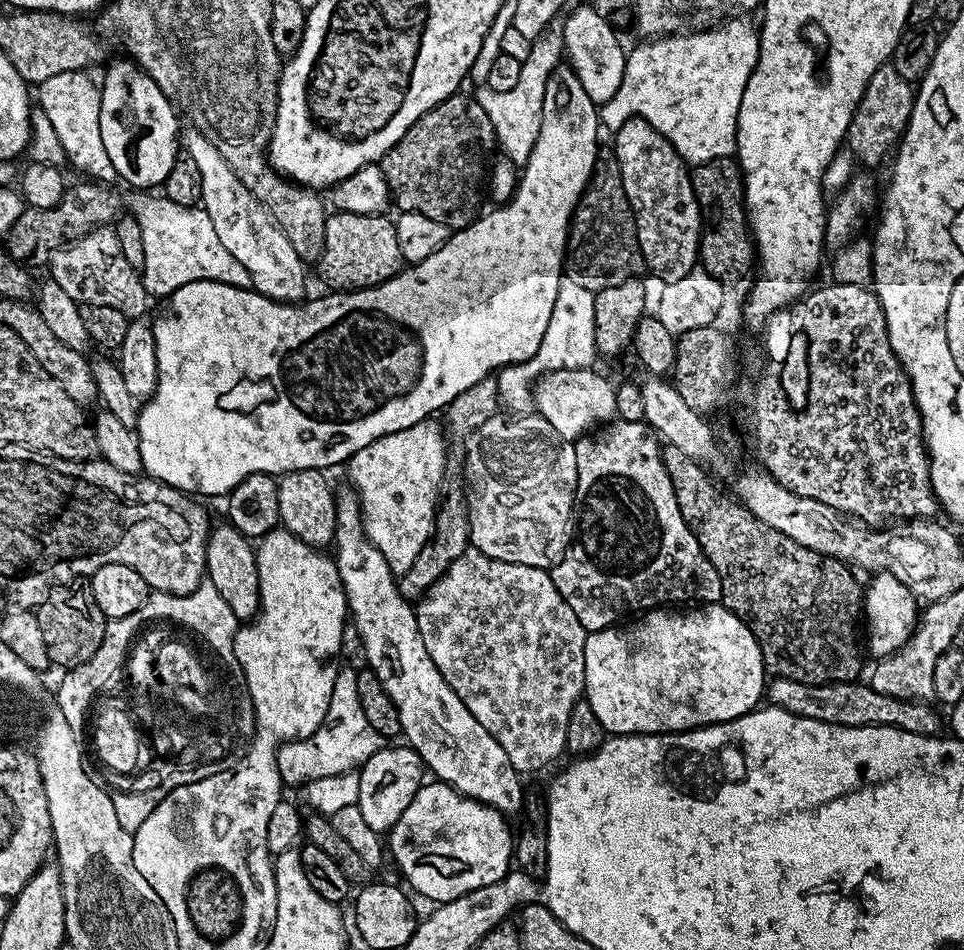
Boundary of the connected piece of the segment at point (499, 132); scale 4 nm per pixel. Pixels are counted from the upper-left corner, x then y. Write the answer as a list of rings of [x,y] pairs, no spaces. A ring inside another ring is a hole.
[[[555,18],[547,25],[539,37],[531,41],[528,54],[523,57],[521,77],[511,90],[498,93],[487,86],[475,91],[475,98],[490,118],[496,132],[499,147],[506,150],[505,155],[514,162],[528,160],[542,122],[542,102],[545,100],[546,82],[550,74],[562,62],[564,56],[564,23]]]

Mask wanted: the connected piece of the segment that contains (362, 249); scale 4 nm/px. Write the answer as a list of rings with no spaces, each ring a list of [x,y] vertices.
[[[333,211],[324,222],[324,249],[320,251],[320,276],[332,290],[377,288],[402,271],[395,223],[387,215]]]

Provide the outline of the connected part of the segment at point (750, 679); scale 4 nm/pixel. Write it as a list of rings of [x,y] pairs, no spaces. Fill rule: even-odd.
[[[723,603],[692,606],[687,611],[669,610],[667,607],[661,606],[645,611],[639,618],[633,620],[636,621],[626,625],[625,628],[620,628],[621,626],[603,628],[601,632],[588,633],[586,638],[583,695],[590,702],[594,714],[598,714],[598,722],[602,722],[605,733],[635,736],[646,732],[686,732],[689,728],[705,728],[707,724],[724,724],[727,720],[745,716],[761,703],[766,692],[766,673],[760,647],[752,631],[748,629],[748,625],[739,620],[730,609],[725,608]]]

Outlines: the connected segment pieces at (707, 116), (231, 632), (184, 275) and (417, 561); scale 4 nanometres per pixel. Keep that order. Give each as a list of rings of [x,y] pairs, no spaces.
[[[728,18],[711,28],[648,38],[640,43],[644,44],[627,53],[622,86],[618,86],[614,98],[599,105],[601,125],[614,134],[627,120],[635,116],[642,118],[650,122],[650,126],[658,130],[692,166],[731,157],[736,150],[736,123],[738,106],[742,106],[742,90],[746,90],[746,82],[760,57],[760,34],[754,24],[752,28],[748,18]]]
[[[201,582],[193,592],[185,596],[153,591],[149,595],[147,602],[138,610],[134,610],[134,614],[130,614],[126,618],[108,620],[108,628],[104,631],[102,646],[98,646],[94,658],[90,658],[82,666],[67,669],[65,676],[68,677],[61,682],[60,689],[56,692],[55,703],[68,717],[70,731],[74,734],[74,738],[78,738],[81,752],[86,750],[86,738],[84,738],[86,730],[80,730],[76,726],[80,724],[80,718],[82,718],[82,712],[84,712],[82,708],[86,706],[86,700],[94,692],[94,686],[110,686],[116,680],[116,676],[119,675],[121,653],[124,650],[125,643],[129,641],[130,631],[132,631],[132,628],[136,629],[138,616],[154,616],[154,614],[180,616],[180,620],[184,620],[184,623],[191,625],[192,629],[199,629],[200,632],[203,632],[204,636],[207,636],[208,640],[211,640],[212,644],[215,644],[220,649],[220,652],[224,653],[225,660],[236,663],[234,658],[234,638],[236,637],[238,621],[234,610],[230,610],[230,606],[226,606],[222,594],[218,594],[218,590],[214,590],[212,584]]]
[[[132,190],[129,193],[126,196],[127,211],[136,219],[138,226],[142,226],[146,253],[142,279],[149,297],[167,298],[174,290],[199,280],[213,280],[235,288],[252,288],[246,266],[242,266],[242,262],[238,262],[238,258],[222,246],[218,233],[214,231],[214,222],[210,222],[210,214],[206,214],[203,207],[178,206],[178,202],[170,202],[162,194],[148,190]]]
[[[447,451],[443,464],[443,476],[436,495],[435,524],[432,527],[432,536],[418,552],[418,557],[414,558],[410,570],[404,572],[397,581],[399,592],[409,602],[421,598],[434,581],[441,577],[446,569],[469,547],[468,493],[464,470],[465,451]]]

